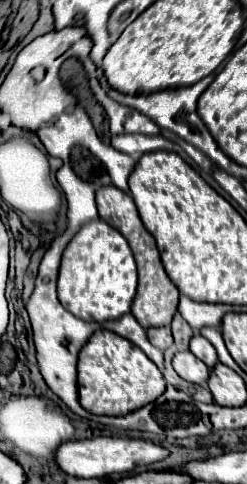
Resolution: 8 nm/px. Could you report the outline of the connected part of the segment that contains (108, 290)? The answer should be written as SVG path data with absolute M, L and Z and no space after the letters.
M103 219L81 225L61 257L57 279L57 297L61 305L85 321L109 321L129 313L135 287L137 269L125 237Z

